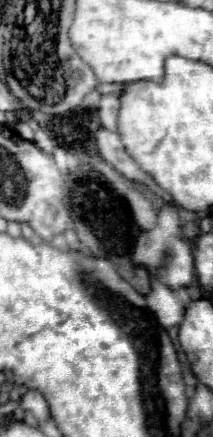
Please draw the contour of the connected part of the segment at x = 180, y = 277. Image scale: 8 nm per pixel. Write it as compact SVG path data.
M164 206L158 214L158 224L154 230L142 232L136 242L136 250L132 260L136 264L142 264L148 268L150 274L156 274L168 288L176 290L182 286L188 286L194 278L194 258L190 242L184 238L180 228L180 218L172 206Z

